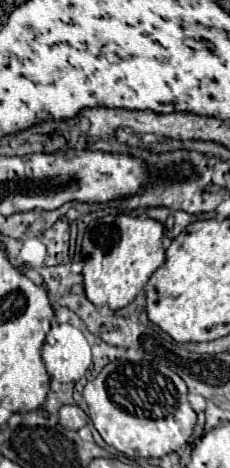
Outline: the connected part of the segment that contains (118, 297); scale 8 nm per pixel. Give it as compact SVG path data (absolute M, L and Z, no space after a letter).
M107 215L89 223L83 237L83 281L93 305L107 305L111 311L127 307L145 287L149 277L165 263L163 225L153 219L131 215Z

